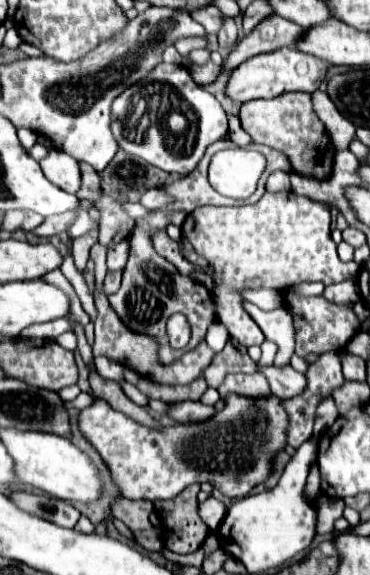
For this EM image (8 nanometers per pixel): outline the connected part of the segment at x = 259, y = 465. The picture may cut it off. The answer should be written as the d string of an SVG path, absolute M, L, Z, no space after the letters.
M231 392L225 396L223 410L217 410L211 418L203 422L179 422L163 428L147 428L127 414L115 412L107 402L97 398L93 406L81 410L79 426L85 438L99 450L123 496L129 500L171 500L187 486L203 482L211 482L227 498L241 498L247 496L257 484L269 480L269 476L273 474L275 456L287 446L287 412L283 410L281 402L283 400L275 398L275 394L247 398Z

